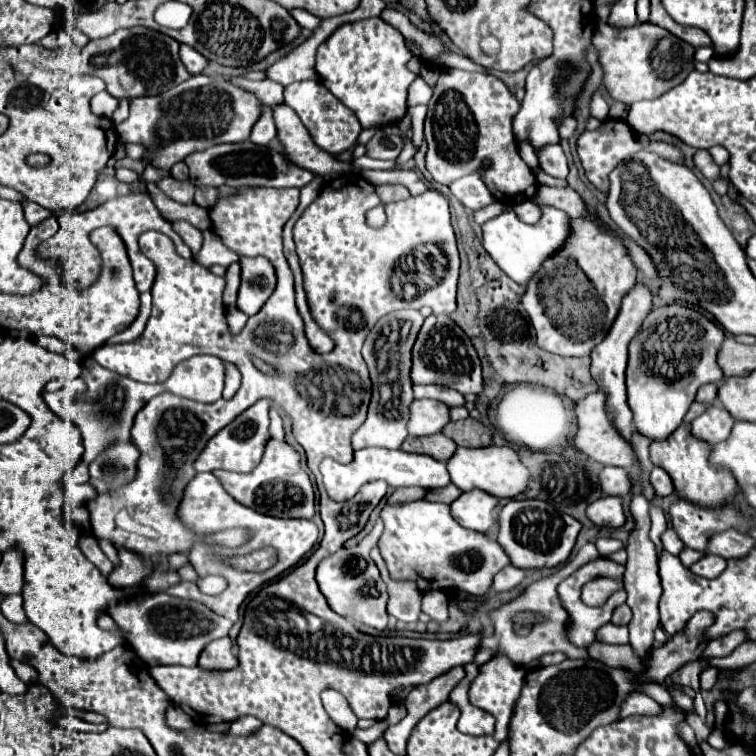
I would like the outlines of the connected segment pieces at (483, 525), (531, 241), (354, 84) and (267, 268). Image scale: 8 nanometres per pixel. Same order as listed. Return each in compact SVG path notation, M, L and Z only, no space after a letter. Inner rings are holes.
M472 489L472 491L462 493L450 507L452 507L454 519L462 527L484 533L498 521L502 503L498 497L488 495L486 491Z
M550 205L540 207L542 217L536 225L522 223L512 209L502 215L486 221L482 225L482 245L490 253L490 257L498 263L498 267L516 283L528 285L528 279L542 267L542 261L554 255L564 241L568 239L568 215L552 209Z
M380 17L364 19L360 23L348 23L334 31L334 35L318 47L316 71L320 81L350 107L364 129L396 125L406 115L406 91L416 79L406 69L412 53L408 51L404 37Z
M240 257L242 285L238 291L238 309L256 315L276 289L276 271L264 257Z

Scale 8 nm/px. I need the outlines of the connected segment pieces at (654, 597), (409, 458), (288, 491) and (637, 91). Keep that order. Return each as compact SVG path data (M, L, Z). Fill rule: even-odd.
M634 495L632 503L630 503L630 511L634 515L636 527L628 539L626 551L628 551L628 563L626 563L626 571L624 571L624 589L628 593L628 607L634 613L634 619L628 623L628 631L630 631L630 645L634 649L634 653L638 657L646 657L648 651L654 645L654 629L658 627L658 601L662 595L662 587L660 587L660 577L658 577L658 553L648 537L650 531L650 517L648 517L648 501L644 495Z
M366 447L366 449L358 449L354 453L354 461L348 465L336 463L334 459L324 459L320 463L320 471L324 477L324 487L328 491L328 495L332 495L334 501L348 501L352 499L358 489L368 483L368 481L376 481L376 479L384 479L388 485L392 487L410 487L410 485L418 485L424 489L438 489L450 483L450 475L446 469L446 463L436 461L428 455L416 455L416 453L404 453L404 451L394 451L394 449L382 449L382 447Z
M270 439L260 465L252 473L214 473L224 489L242 505L248 505L264 515L280 519L308 519L314 517L314 489L308 473L300 467L300 455L286 441Z
M600 23L592 43L600 53L600 63L604 67L604 85L608 95L614 101L620 101L626 105L664 95L672 87L680 85L694 69L696 47L692 47L690 43L684 43L682 39L674 37L666 29L652 23L642 23L636 27L628 27L624 31L610 27L606 23Z

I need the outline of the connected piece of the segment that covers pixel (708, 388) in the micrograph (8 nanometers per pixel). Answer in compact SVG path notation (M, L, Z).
M706 383L700 391L698 391L698 395L696 395L696 401L704 401L704 403L714 403L714 399L716 399L716 395L718 395L718 387L712 383Z

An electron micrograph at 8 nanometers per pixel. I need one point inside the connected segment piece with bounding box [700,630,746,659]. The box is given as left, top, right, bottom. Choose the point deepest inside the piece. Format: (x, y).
(724, 646)

